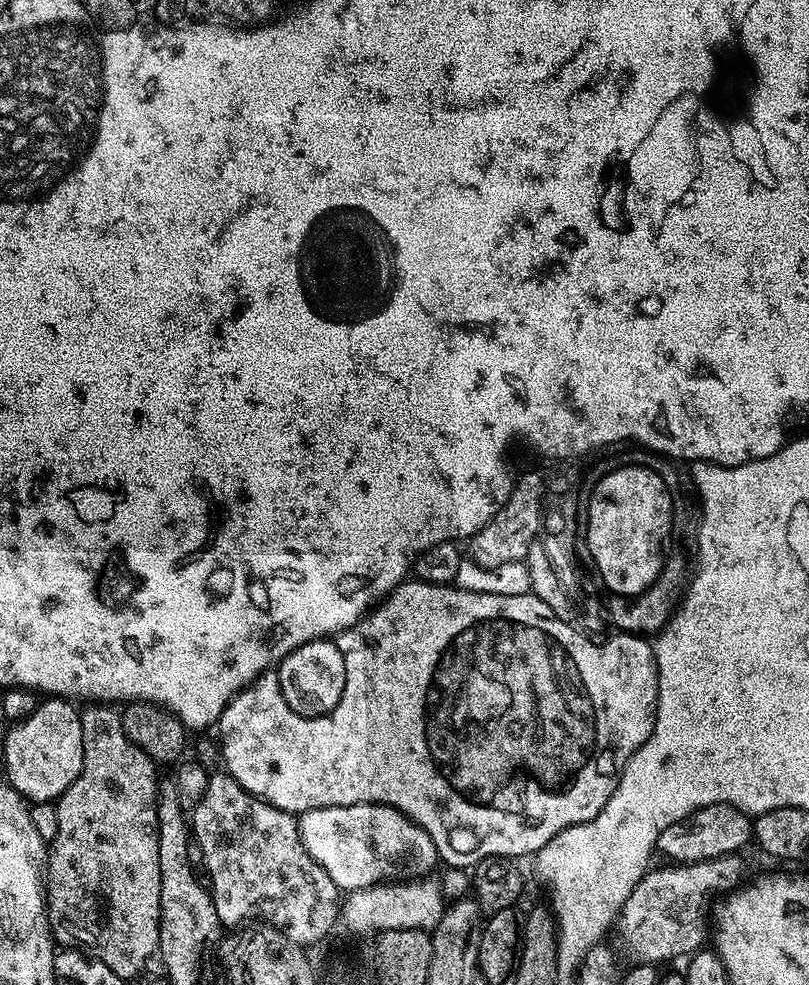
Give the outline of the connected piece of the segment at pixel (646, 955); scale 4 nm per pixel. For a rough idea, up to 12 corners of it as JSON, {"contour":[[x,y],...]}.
{"contour":[[736,854],[645,871],[618,917],[640,962],[709,939],[719,896],[741,887]]}

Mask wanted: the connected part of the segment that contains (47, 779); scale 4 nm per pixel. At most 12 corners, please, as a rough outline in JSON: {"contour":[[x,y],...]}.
{"contour":[[37,703],[4,736],[7,783],[59,801],[84,768],[79,707]]}

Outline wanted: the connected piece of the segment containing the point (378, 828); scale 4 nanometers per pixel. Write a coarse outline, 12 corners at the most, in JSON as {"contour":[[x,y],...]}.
{"contour":[[389,804],[299,813],[341,890],[426,877],[430,834]]}

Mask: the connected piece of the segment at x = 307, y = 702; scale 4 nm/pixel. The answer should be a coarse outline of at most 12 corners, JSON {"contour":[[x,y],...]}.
{"contour":[[311,640],[279,663],[289,703],[328,714],[344,699],[343,649]]}

